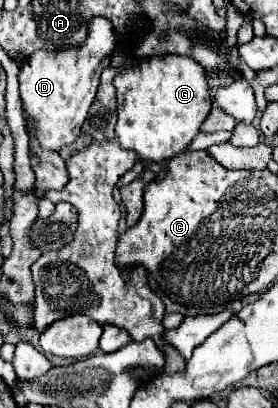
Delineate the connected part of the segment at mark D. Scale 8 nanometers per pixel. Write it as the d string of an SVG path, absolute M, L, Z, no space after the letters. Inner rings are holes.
M98 16L90 20L88 36L82 46L56 52L38 50L28 58L28 62L22 64L18 80L22 110L28 116L26 130L32 140L38 140L40 148L58 152L64 146L76 142L88 108L94 102L100 74L110 64L114 48L116 42L112 24L106 18Z

